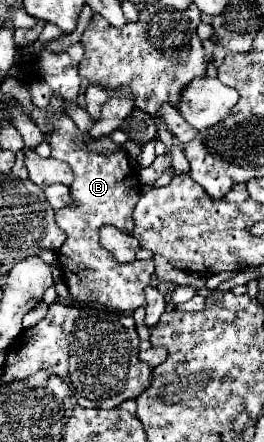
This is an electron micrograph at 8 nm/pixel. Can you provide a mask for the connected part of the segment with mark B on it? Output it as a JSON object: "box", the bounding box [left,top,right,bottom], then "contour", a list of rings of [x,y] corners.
{"box":[49,115,155,311],"contour":[[[67,115],[53,119],[53,131],[55,135],[49,141],[51,157],[69,163],[75,173],[75,181],[69,187],[73,199],[71,205],[55,211],[55,223],[67,235],[65,243],[55,251],[55,255],[69,295],[77,301],[99,301],[101,305],[119,311],[135,311],[137,307],[145,307],[143,289],[149,285],[149,279],[155,273],[154,260],[117,263],[99,243],[99,229],[105,225],[113,225],[125,233],[133,231],[131,215],[141,195],[137,169],[131,165],[123,147],[115,149],[113,153],[89,151],[85,143],[79,143],[85,133],[81,133]]]}

